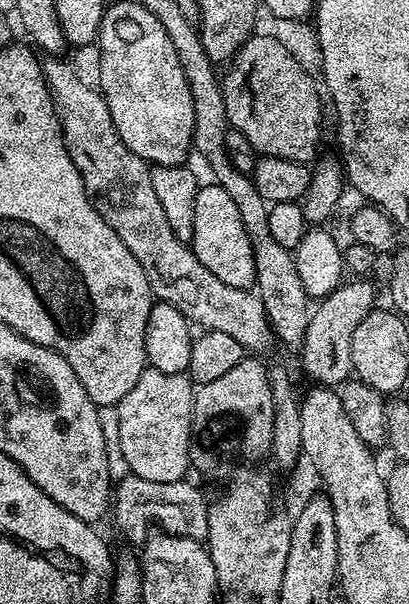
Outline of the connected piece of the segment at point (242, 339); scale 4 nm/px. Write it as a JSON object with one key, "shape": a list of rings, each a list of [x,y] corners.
{"shape":[[[50,56],[42,62],[42,71],[46,77],[46,83],[50,89],[50,96],[54,99],[54,111],[58,114],[58,123],[62,125],[62,139],[66,145],[66,154],[76,164],[76,172],[80,172],[80,180],[84,180],[86,195],[94,203],[96,212],[124,240],[124,248],[140,260],[140,268],[144,268],[144,276],[148,276],[148,284],[152,288],[155,299],[160,302],[172,304],[184,315],[186,321],[203,331],[215,330],[225,332],[236,340],[236,344],[242,346],[243,351],[258,352],[254,350],[266,350],[270,341],[274,342],[276,335],[270,327],[270,320],[264,312],[264,304],[260,296],[253,289],[232,288],[232,284],[224,284],[224,280],[216,280],[204,264],[195,256],[193,249],[187,243],[182,242],[168,220],[164,217],[164,207],[152,188],[151,163],[146,162],[116,132],[116,124],[112,124],[112,112],[108,112],[106,99],[93,85],[89,86],[72,67],[61,62],[63,59],[58,56]]]}

